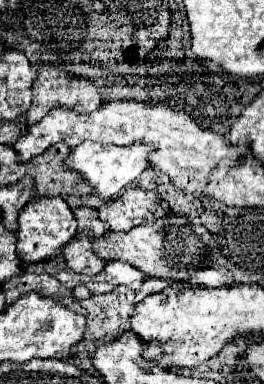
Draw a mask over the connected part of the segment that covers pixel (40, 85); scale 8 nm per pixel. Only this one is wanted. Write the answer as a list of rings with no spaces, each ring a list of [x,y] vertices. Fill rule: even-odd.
[[[40,68],[38,74],[36,74],[36,80],[34,80],[34,98],[32,98],[32,106],[28,110],[28,122],[34,124],[34,122],[42,120],[56,106],[90,114],[100,104],[102,104],[100,92],[98,92],[96,84],[90,78],[78,76],[74,72],[60,70],[60,68]]]

